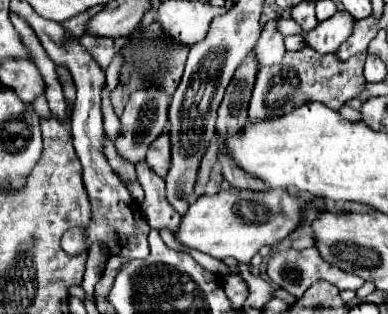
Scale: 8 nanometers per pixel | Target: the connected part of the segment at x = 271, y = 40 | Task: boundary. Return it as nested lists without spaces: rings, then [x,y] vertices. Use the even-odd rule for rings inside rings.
[[[270,20],[268,24],[264,24],[262,36],[254,48],[254,58],[258,62],[258,68],[272,66],[282,60],[282,56],[286,52],[282,40],[284,40],[284,36],[276,32],[276,20]]]

